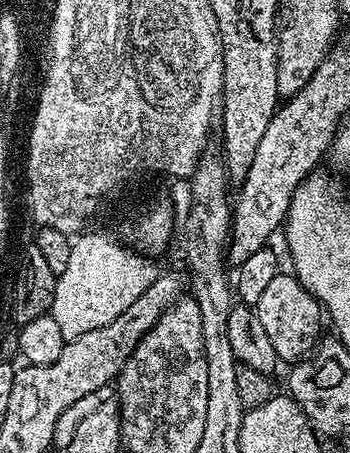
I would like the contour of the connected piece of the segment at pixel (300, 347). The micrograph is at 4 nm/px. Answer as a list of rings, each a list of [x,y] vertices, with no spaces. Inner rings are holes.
[[[278,271],[275,279],[271,279],[271,284],[264,289],[255,308],[259,323],[263,323],[263,328],[271,339],[271,347],[275,347],[278,362],[297,363],[313,352],[322,336],[323,310],[317,298],[301,286],[301,282],[292,272]]]

